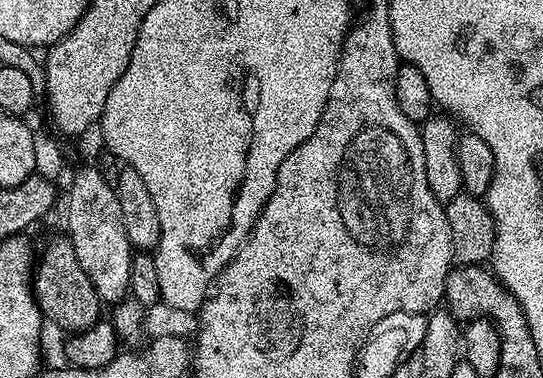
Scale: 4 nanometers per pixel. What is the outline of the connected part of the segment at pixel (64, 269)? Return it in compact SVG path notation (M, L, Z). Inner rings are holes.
M60 233L56 235L44 247L44 252L39 252L38 262L34 267L32 276L32 294L36 297L36 303L40 307L40 314L45 320L48 319L56 327L61 327L64 333L75 333L77 331L85 331L90 329L90 325L101 322L100 307L102 308L102 300L98 297L98 293L94 289L94 285L90 285L90 277L86 277L82 265L78 265L78 257L74 253L74 245L68 240L67 234Z

